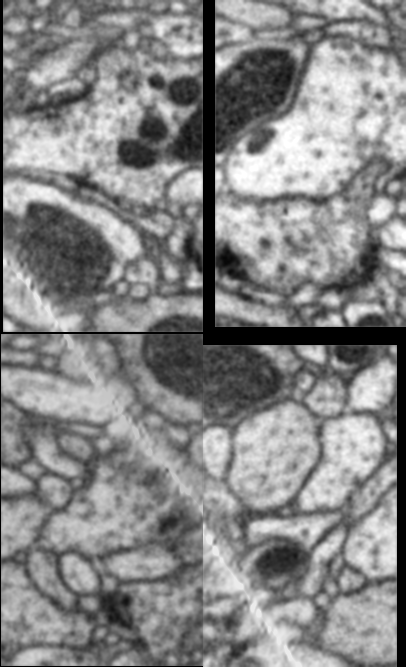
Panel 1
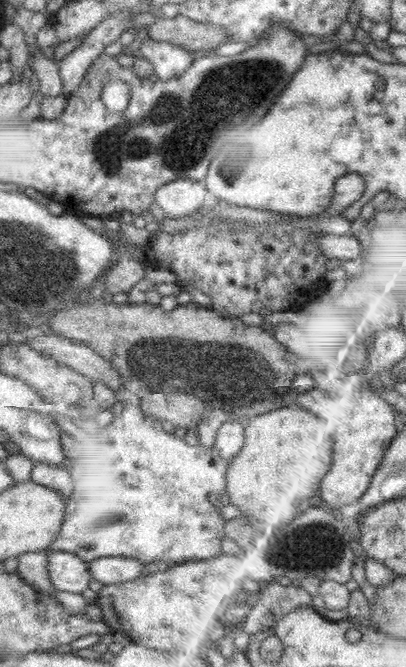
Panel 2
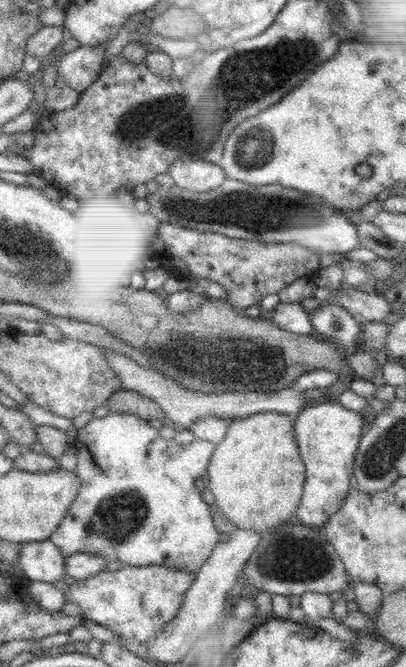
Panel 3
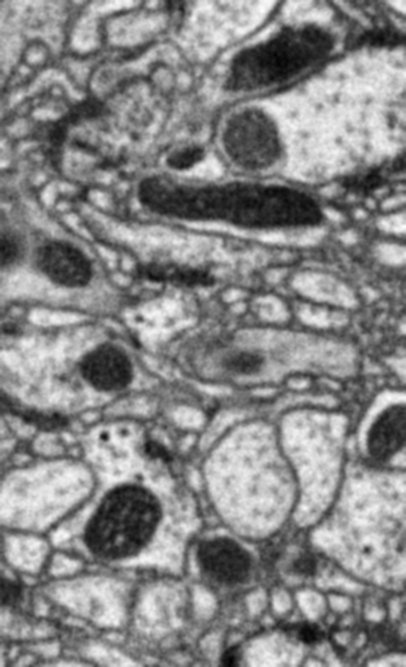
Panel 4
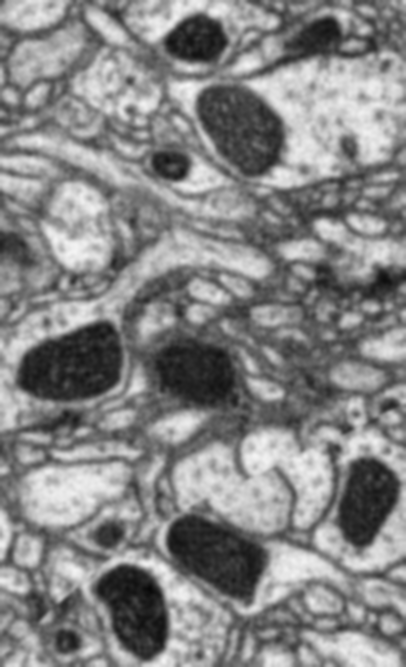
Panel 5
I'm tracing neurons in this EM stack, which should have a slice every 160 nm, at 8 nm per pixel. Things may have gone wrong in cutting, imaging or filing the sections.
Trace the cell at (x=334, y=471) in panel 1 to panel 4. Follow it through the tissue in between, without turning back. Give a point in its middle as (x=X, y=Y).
(x=314, y=439)

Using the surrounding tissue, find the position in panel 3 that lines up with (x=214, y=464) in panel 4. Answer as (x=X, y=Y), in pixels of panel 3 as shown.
(x=214, y=464)

